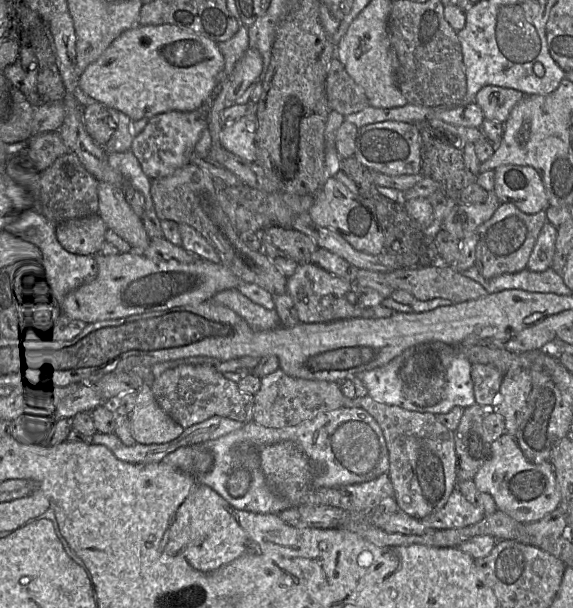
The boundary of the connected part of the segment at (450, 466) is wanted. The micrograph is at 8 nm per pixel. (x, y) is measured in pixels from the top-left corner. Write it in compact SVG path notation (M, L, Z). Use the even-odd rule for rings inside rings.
M370 395L357 396L352 401L374 417L383 431L389 453L387 474L399 509L417 519L441 509L458 483L453 431L440 423L432 413L381 403Z

